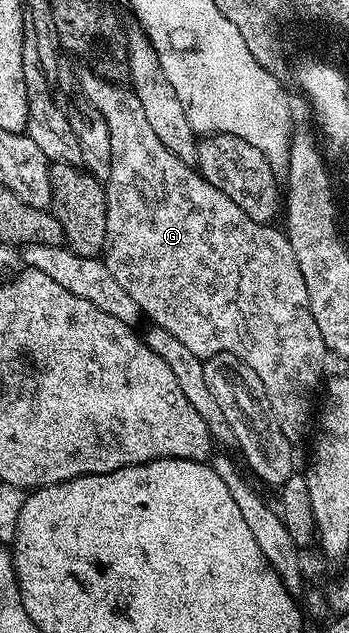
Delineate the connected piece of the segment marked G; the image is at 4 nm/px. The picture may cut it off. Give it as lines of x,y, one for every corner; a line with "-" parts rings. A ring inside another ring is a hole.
93,73
88,79
88,93
94,97
94,106
97,116
102,117
107,124
108,135
111,141
111,159
108,162
108,172
104,182
106,187
106,210
108,211
108,227
106,228
106,244
104,246
104,260
108,271
112,271
116,283
136,299
139,310
143,314
150,316
149,320
155,325
164,327
164,331
176,335
184,347
189,347
197,357
208,358
217,353
231,353
239,357
264,383
264,391
268,402
268,413
271,418
274,417
281,426
280,432
287,439
295,439
302,433
302,428
306,424
311,424
312,418
316,413
316,398
320,393
320,386
324,381
326,369
326,357
328,350
324,339
320,339
320,327
316,327
316,319
312,319
312,311
308,303
308,287
304,287
304,275
300,275
300,263
296,263
296,254
292,252
292,243
288,243
285,232
281,228
277,229
277,224
248,219
224,191
212,187
202,178
201,173
193,164
181,161
160,139
156,139
156,131
152,131
152,126
148,123
147,117
144,116
144,107
140,107
140,99
136,99
134,90
122,83
106,81

